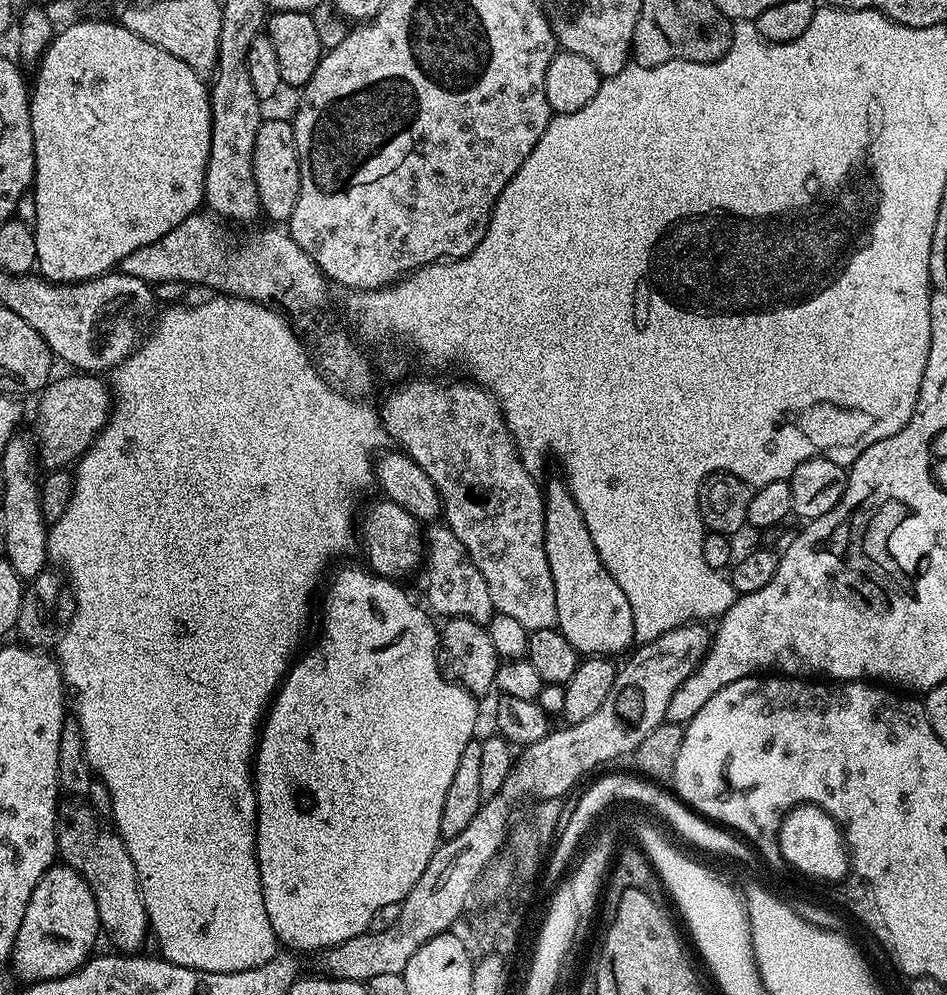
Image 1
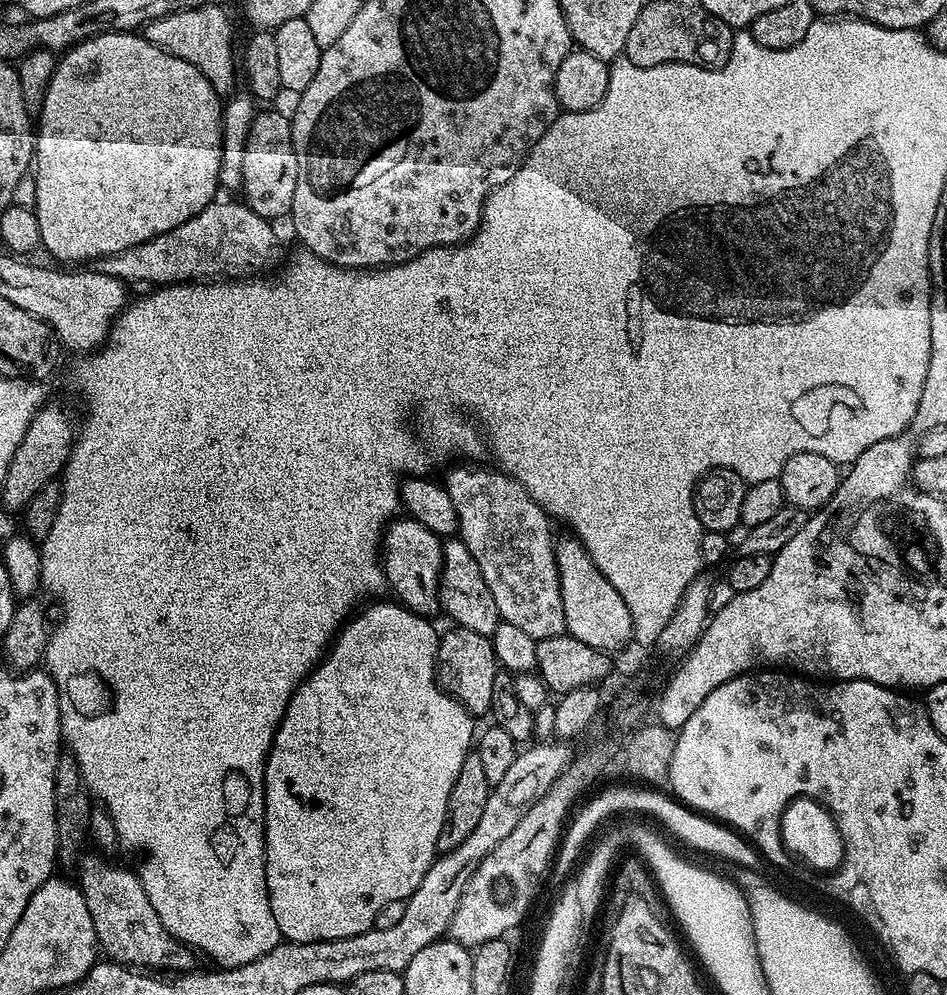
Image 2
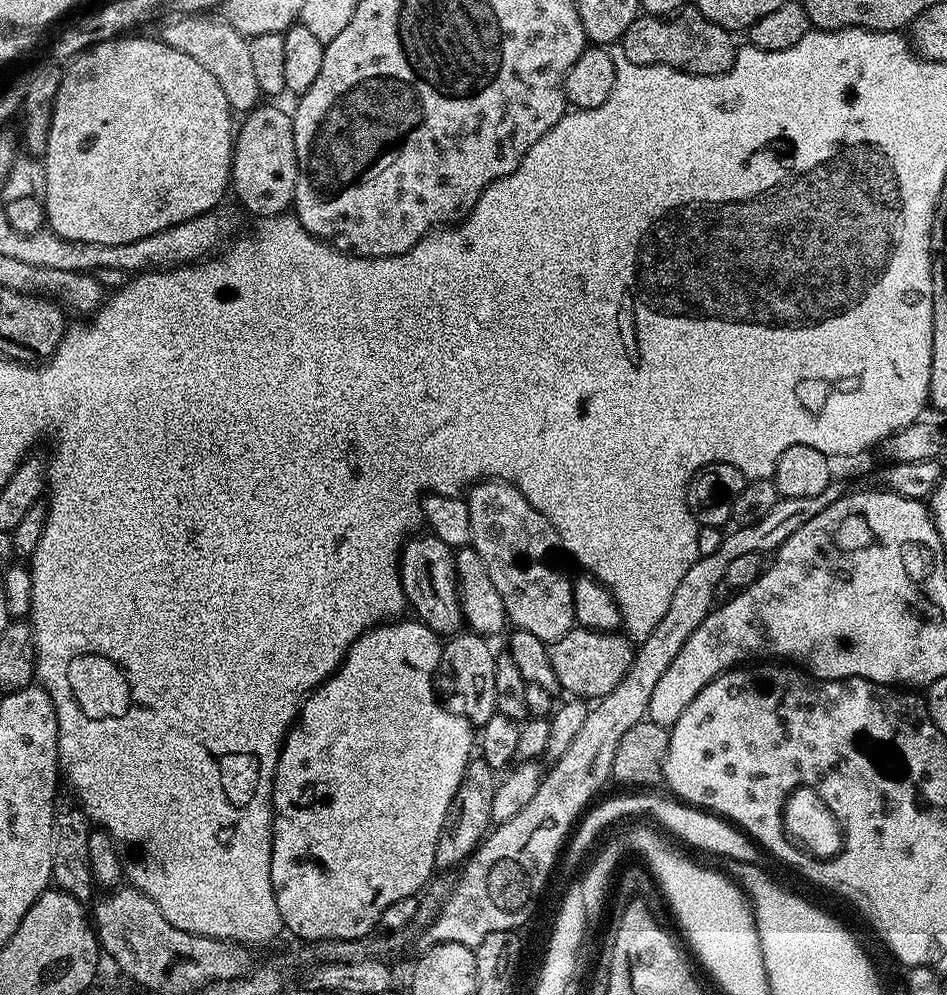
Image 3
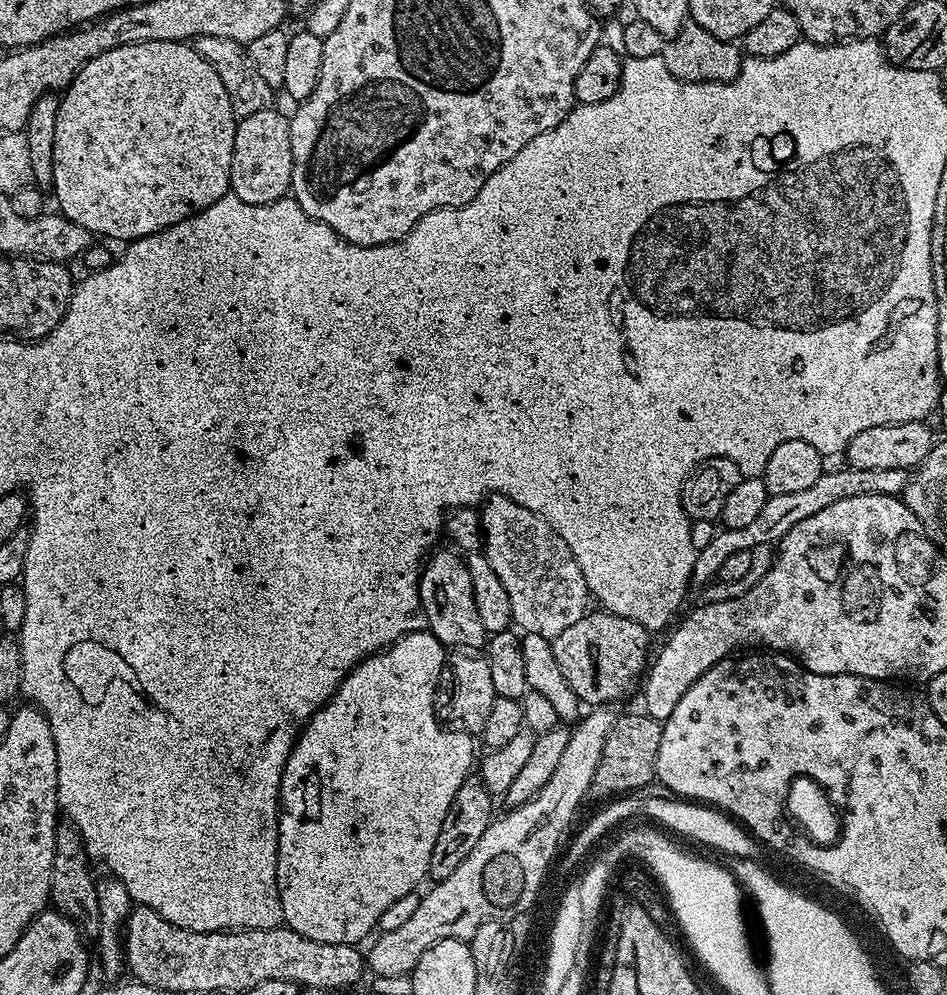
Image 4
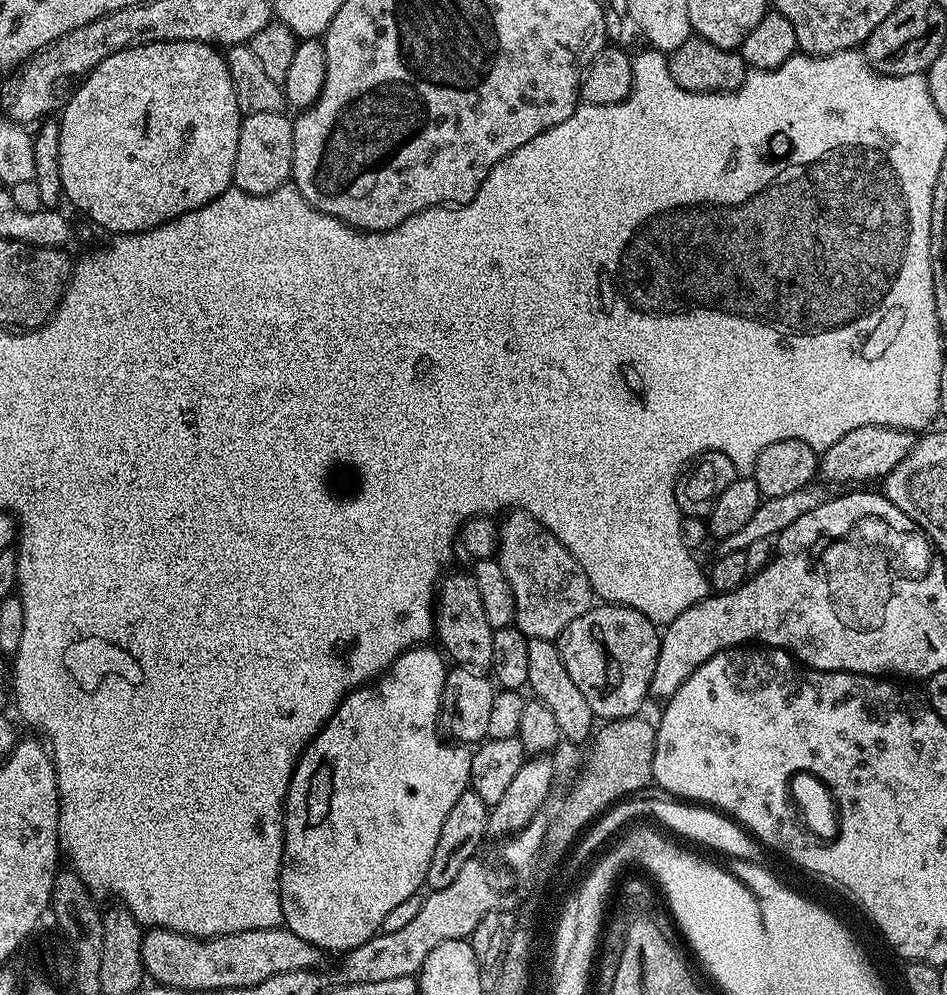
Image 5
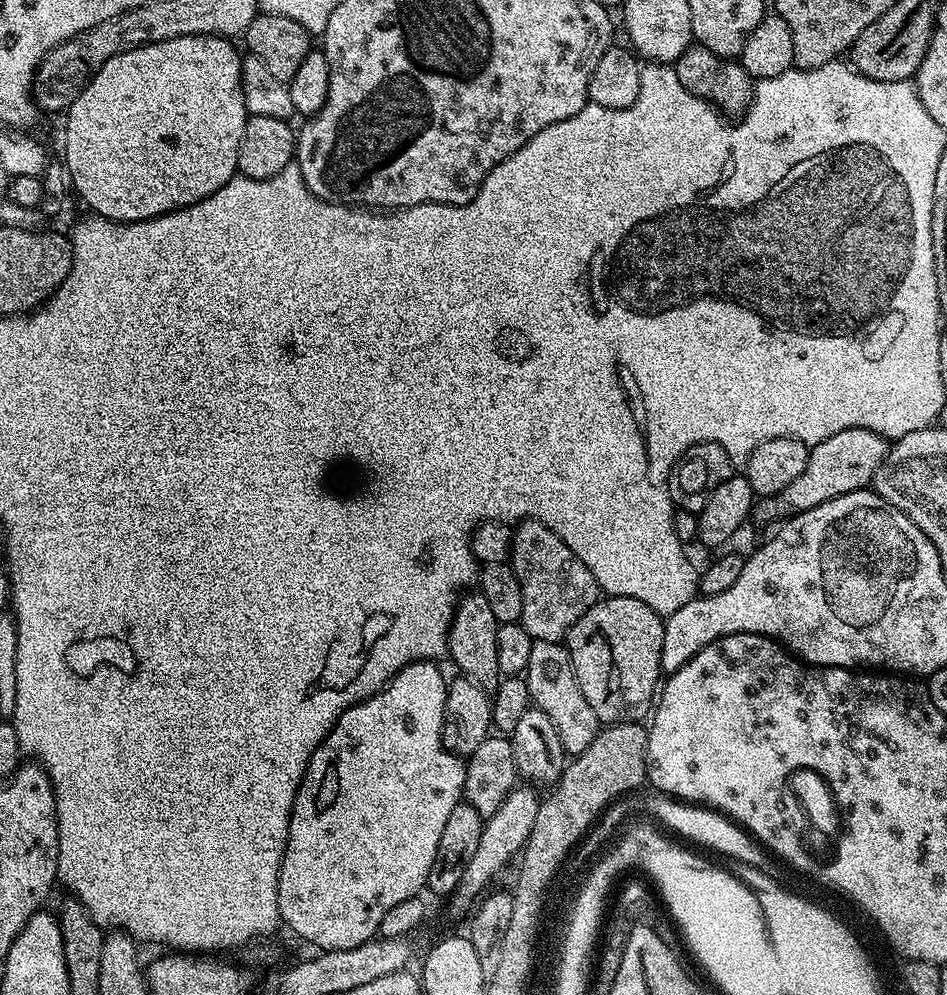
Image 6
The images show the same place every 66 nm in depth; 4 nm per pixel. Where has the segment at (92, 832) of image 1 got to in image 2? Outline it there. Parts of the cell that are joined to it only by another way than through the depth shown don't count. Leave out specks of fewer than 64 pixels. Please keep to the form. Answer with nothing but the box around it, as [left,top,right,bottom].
[78,854,193,974]

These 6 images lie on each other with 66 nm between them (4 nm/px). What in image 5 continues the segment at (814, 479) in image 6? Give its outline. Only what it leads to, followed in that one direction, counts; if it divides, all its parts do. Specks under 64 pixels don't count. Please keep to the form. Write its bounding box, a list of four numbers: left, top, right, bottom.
[818,424,915,484]

